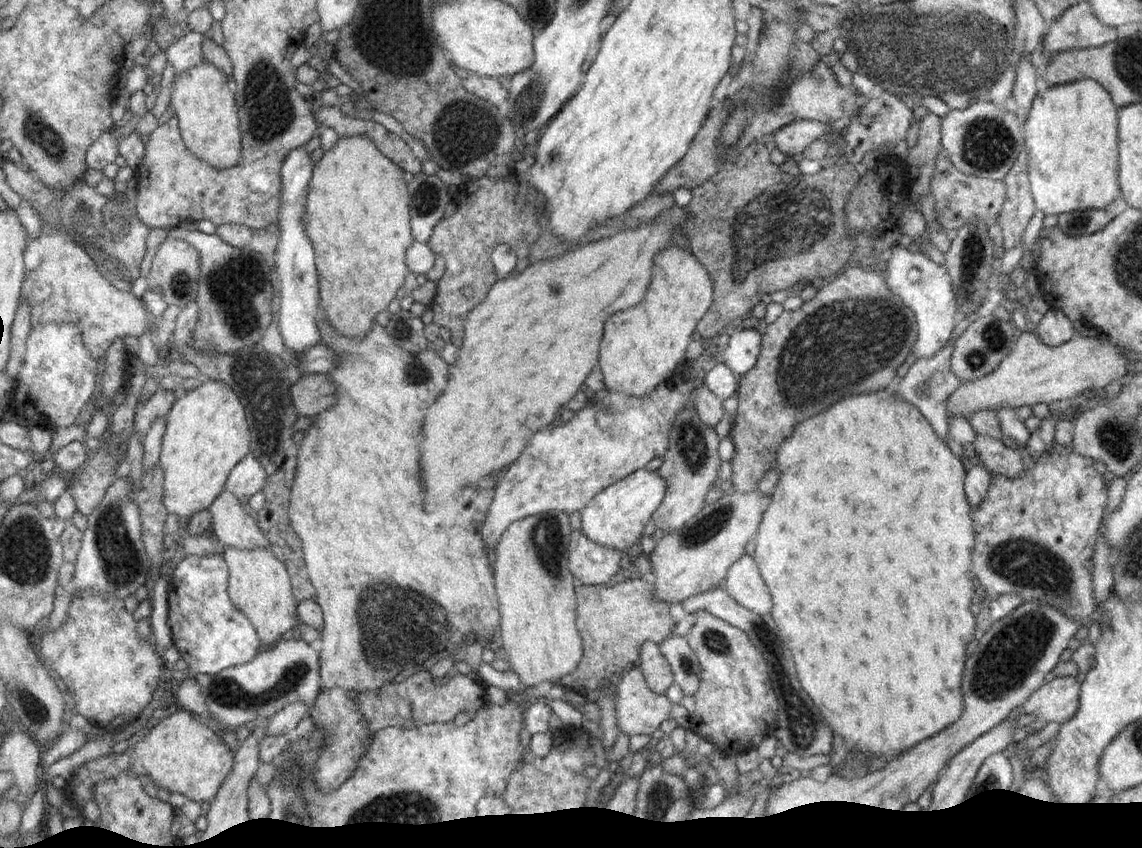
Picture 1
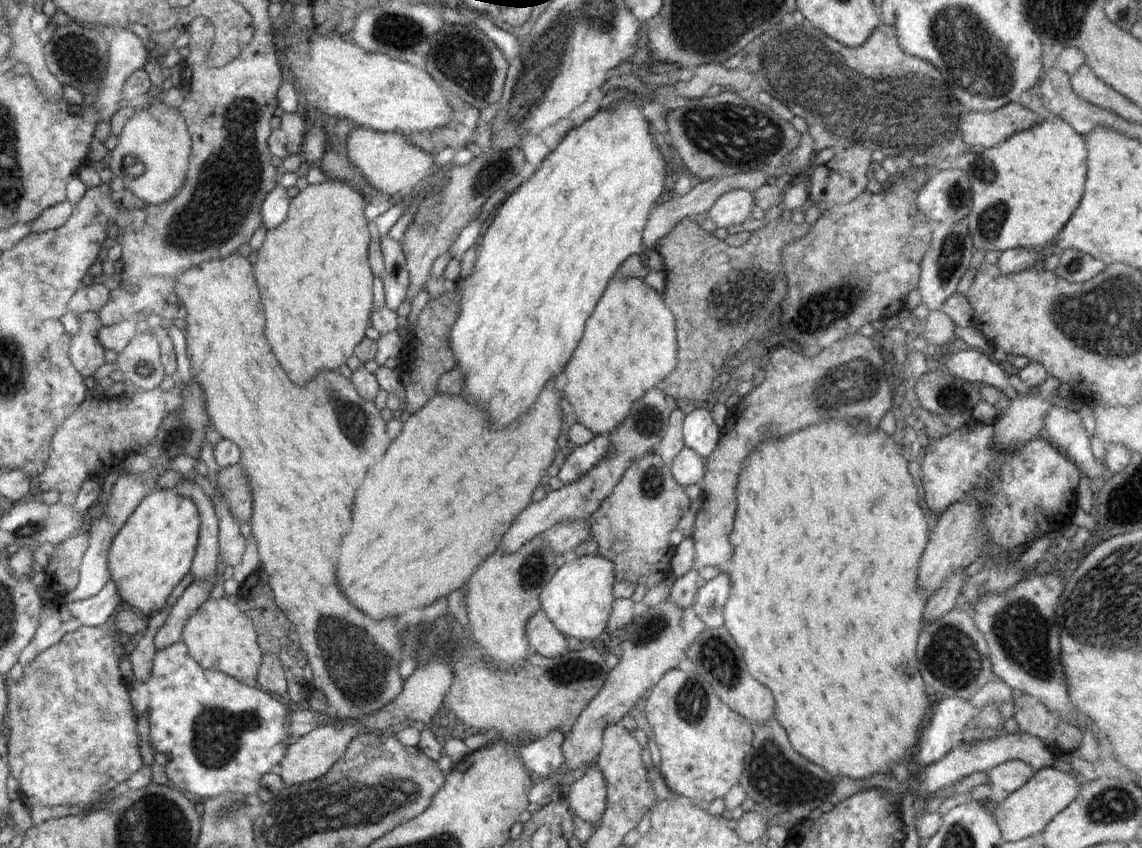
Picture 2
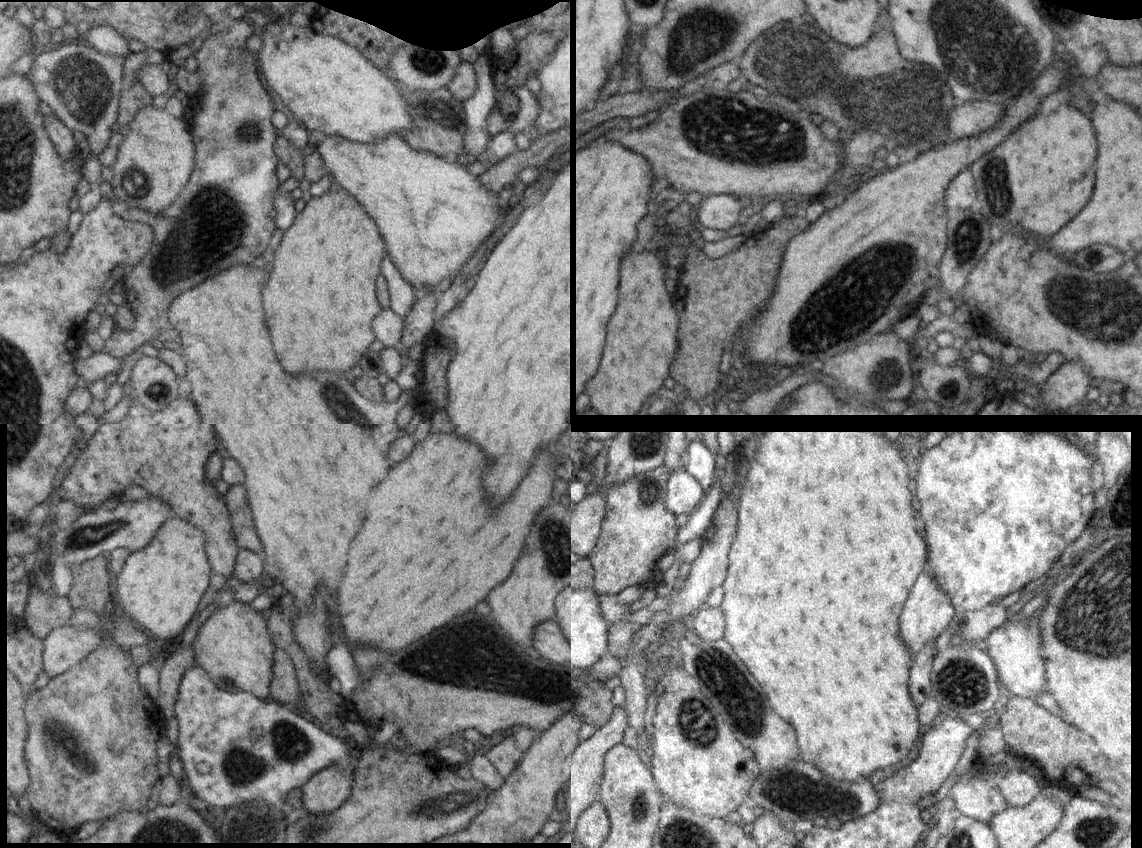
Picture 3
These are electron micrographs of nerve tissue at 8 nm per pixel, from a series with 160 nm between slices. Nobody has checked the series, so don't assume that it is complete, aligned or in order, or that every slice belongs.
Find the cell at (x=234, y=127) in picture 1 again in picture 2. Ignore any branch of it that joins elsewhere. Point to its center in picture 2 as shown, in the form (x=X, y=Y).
(x=154, y=150)

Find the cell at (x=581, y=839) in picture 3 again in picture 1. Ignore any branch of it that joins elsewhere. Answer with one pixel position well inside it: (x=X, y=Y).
(x=640, y=712)

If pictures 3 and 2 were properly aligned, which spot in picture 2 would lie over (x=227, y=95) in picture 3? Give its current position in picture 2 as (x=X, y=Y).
(x=228, y=74)

